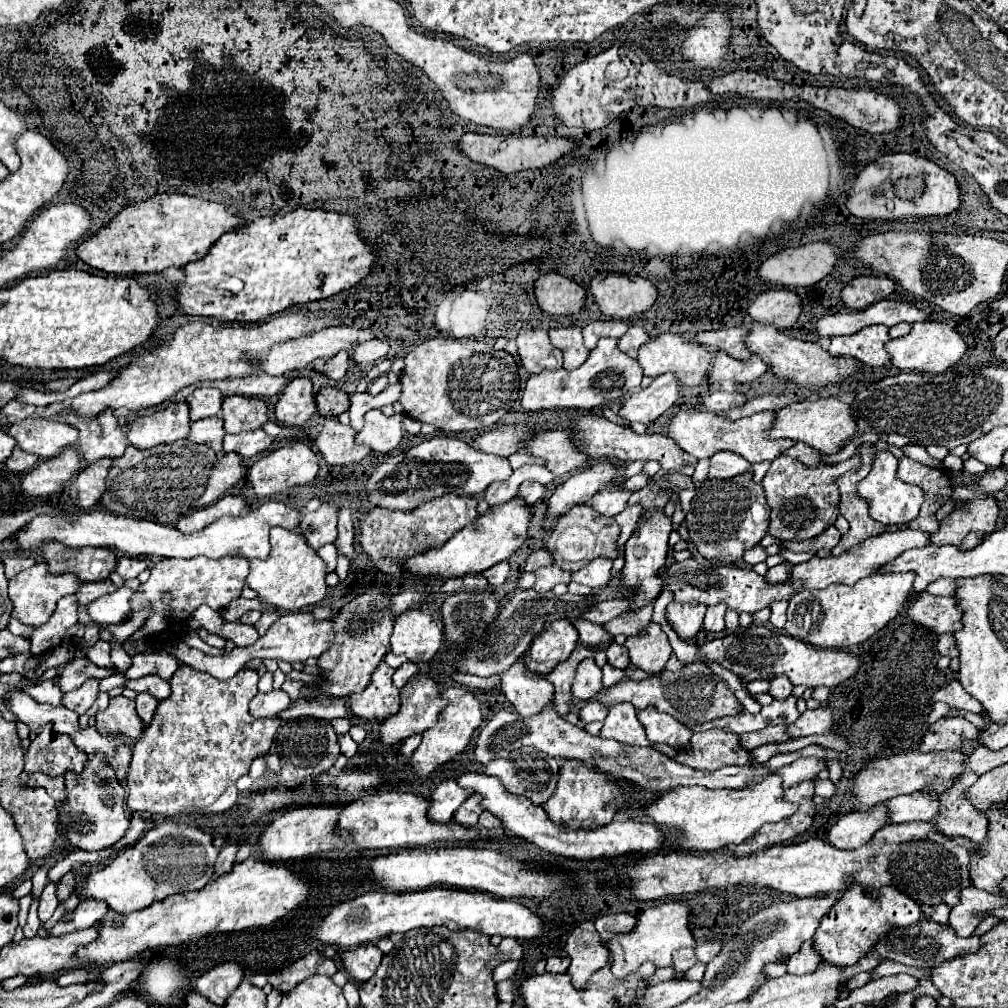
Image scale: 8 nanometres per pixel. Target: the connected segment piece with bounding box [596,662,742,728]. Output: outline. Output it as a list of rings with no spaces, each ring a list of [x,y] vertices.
[[[688,664],[678,672],[662,670],[658,676],[650,676],[646,680],[620,680],[612,688],[602,688],[596,694],[596,700],[604,706],[614,706],[618,702],[630,702],[636,710],[644,710],[646,706],[654,706],[658,712],[666,712],[674,716],[688,728],[698,724],[722,718],[722,716],[738,716],[742,712],[742,704],[734,696],[734,692],[726,686],[726,682],[716,676],[706,664]]]

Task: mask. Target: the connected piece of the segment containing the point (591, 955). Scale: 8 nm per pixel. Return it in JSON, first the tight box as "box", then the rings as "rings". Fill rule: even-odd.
{"box":[566,922,610,988],"rings":[[[582,922],[566,942],[566,952],[570,962],[570,976],[574,988],[586,988],[590,976],[608,964],[610,952],[600,940],[594,922]]]}

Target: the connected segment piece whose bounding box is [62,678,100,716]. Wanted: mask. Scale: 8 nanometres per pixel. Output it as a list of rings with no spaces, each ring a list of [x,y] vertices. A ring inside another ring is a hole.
[[[86,680],[80,688],[72,690],[72,692],[66,692],[62,696],[62,706],[78,712],[78,716],[86,714],[86,710],[94,704],[96,696],[98,696],[98,682],[100,680]]]

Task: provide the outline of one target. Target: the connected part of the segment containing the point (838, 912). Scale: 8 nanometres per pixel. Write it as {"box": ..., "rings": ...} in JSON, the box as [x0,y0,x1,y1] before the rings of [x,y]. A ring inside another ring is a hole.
{"box":[814,888,922,966],"rings":[[[846,888],[842,898],[830,908],[830,912],[822,918],[820,926],[814,934],[814,948],[822,960],[838,966],[856,964],[862,956],[872,952],[874,944],[888,932],[890,924],[908,926],[920,920],[922,910],[916,900],[910,900],[904,892],[896,888],[882,888],[878,896],[864,896],[862,888]]]}

